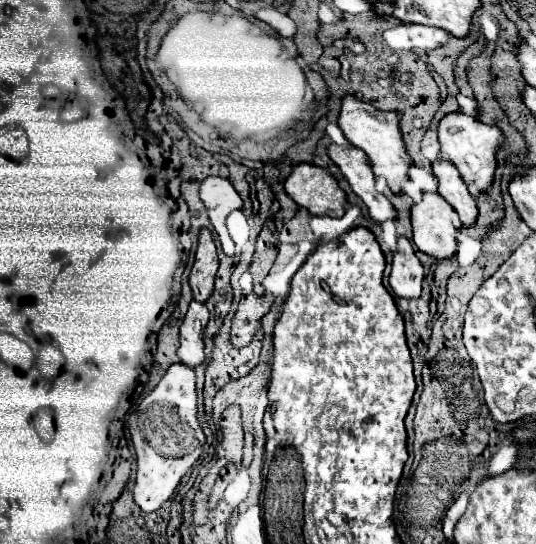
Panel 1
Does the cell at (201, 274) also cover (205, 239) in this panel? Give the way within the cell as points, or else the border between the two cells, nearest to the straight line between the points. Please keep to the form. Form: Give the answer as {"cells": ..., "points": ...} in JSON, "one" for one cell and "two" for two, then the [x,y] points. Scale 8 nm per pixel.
{"cells":"one","points":[[203,275]]}

